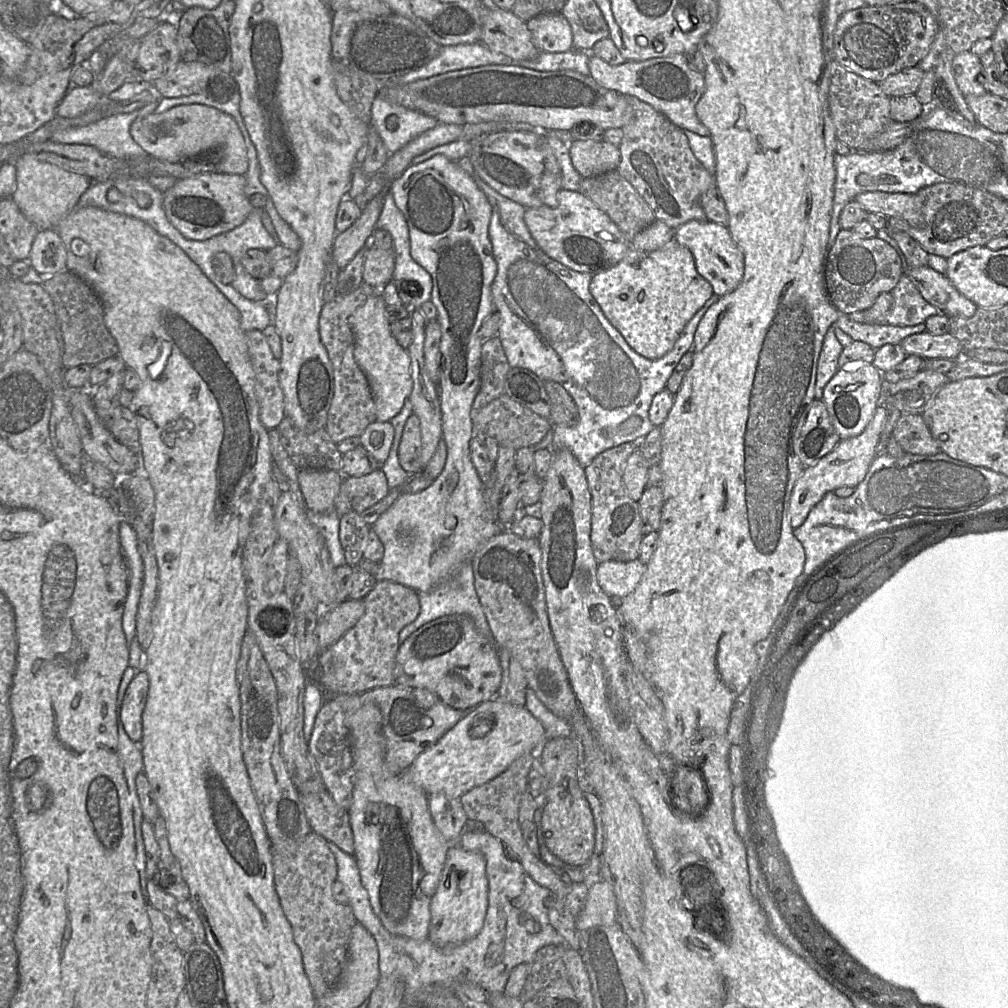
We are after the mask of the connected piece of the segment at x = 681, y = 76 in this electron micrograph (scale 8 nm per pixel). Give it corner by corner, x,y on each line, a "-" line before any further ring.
588,53
588,65
590,76
600,86
622,95
637,97
682,130
688,130
700,136
709,136
709,130
696,114
696,105
705,90
704,74
690,68
685,55
675,54
640,62
625,61
621,65
611,66
601,58

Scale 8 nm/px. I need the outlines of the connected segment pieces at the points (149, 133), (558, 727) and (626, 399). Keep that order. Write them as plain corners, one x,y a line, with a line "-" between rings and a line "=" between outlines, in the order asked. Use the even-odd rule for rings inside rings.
189,104
175,106
161,114
139,116
130,127
134,141
150,156
177,163
216,151
220,155
217,173
244,175
249,166
247,149
234,119
218,109
=
530,688
526,690
525,707
542,724
547,739
574,736
569,723
552,713
=
457,140
414,157
411,164
416,165
437,154
442,154
466,171
487,197
492,207
489,237
497,263
497,273
492,283
491,294
494,309
500,316
498,337
511,368
524,368
535,373
543,381
555,381
570,394
578,408
579,419
572,426
560,424
553,426
550,449
553,452
568,449
579,463
586,467
602,452
624,443
639,442
655,428
649,419
649,409
654,396
666,389
667,381
682,356
692,351
694,334
700,321
707,310
721,297
713,293
703,307
688,321
673,348
663,357
650,360
639,355
607,319
592,296
590,284
593,274
575,271
543,252
525,223
526,207
501,195
479,176
469,159
471,149
472,141
-
633,416
642,419
640,427
631,434
619,434
621,424

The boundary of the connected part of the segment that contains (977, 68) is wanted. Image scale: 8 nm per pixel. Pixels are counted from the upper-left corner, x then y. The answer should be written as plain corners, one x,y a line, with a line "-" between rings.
971,51
954,54
952,70
958,89
964,96
981,96
987,93
987,90
978,81
978,76
982,73
981,62
979,57

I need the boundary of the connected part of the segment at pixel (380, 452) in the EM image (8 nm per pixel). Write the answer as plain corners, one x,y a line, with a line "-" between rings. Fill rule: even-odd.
390,421
372,422
360,438
360,445
363,446
381,465
388,458
393,438
394,428

